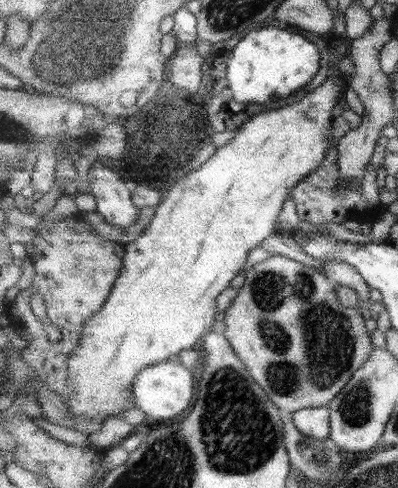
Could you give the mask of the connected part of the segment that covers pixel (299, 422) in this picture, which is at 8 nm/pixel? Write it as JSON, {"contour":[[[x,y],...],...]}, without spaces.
{"contour":[[[328,407],[303,408],[292,414],[295,426],[308,437],[329,439],[331,436],[331,416]]]}

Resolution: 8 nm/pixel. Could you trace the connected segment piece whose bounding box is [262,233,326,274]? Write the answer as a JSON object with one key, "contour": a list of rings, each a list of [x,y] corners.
{"contour":[[[276,233],[266,239],[262,244],[262,248],[265,248],[271,255],[286,256],[286,258],[301,262],[306,266],[313,266],[315,269],[326,274],[324,262],[317,261],[312,256],[309,256],[309,254],[306,254],[302,250],[304,246],[305,244],[296,236],[287,238]]]}

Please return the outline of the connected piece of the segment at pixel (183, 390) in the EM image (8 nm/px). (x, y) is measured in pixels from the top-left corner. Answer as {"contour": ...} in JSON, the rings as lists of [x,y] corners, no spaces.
{"contour":[[[163,361],[155,365],[146,366],[139,372],[133,382],[133,395],[136,406],[153,420],[169,420],[173,416],[183,414],[193,402],[193,388],[195,388],[195,374],[181,362]]]}

